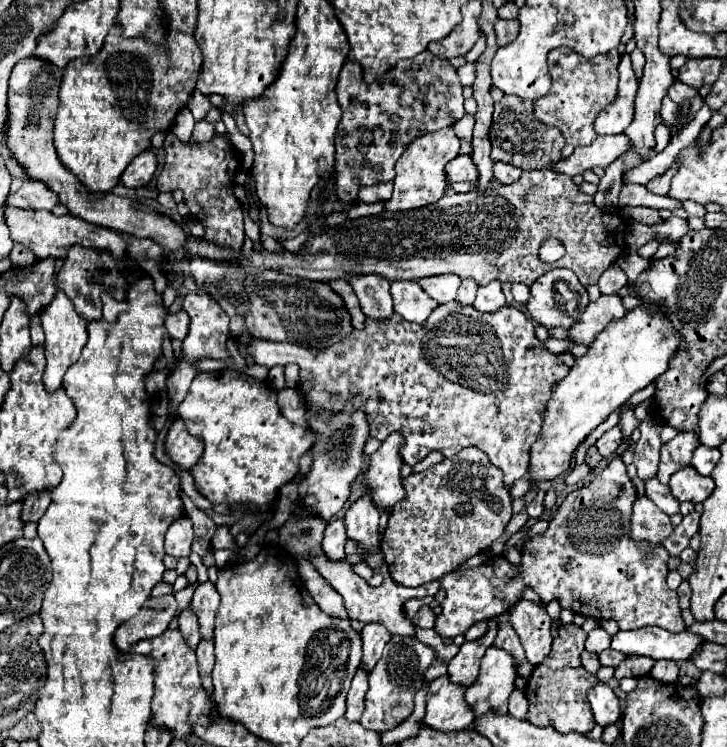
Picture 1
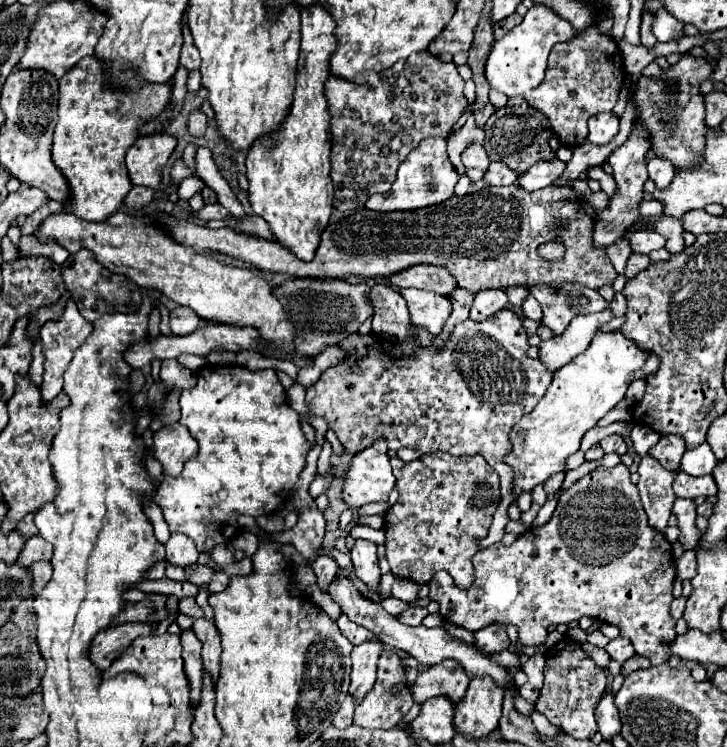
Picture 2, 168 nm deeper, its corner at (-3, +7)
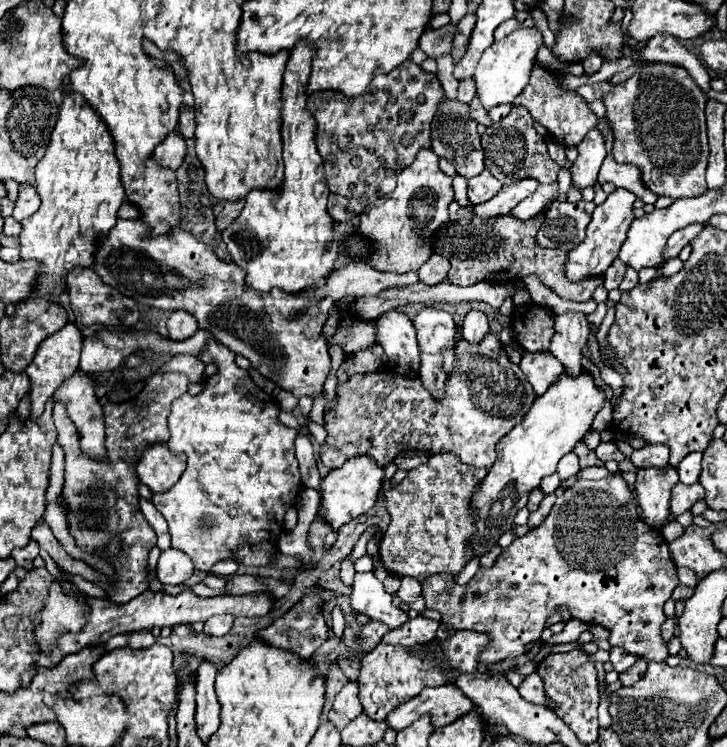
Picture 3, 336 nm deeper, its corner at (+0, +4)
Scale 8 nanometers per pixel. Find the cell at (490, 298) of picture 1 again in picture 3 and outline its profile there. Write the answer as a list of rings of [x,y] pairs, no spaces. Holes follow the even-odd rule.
[[[469,310],[463,320],[463,338],[469,342],[483,340],[483,336],[489,332],[489,320],[483,310]]]

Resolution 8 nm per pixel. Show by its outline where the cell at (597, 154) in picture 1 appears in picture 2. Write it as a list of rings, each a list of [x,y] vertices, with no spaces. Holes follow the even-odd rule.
[[[552,159],[552,161],[538,161],[536,165],[532,165],[532,169],[528,169],[526,173],[520,173],[516,179],[516,185],[526,189],[526,191],[536,191],[536,189],[544,189],[548,185],[552,185],[564,171],[566,163],[562,163],[560,159]]]

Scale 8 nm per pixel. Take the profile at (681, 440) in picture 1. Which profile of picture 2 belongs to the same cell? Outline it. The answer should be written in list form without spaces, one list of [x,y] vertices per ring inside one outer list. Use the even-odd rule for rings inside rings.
[[[666,435],[666,437],[660,437],[660,441],[648,451],[648,455],[658,459],[664,469],[678,471],[680,469],[680,459],[682,459],[684,451],[686,451],[686,447],[684,447],[682,437]]]

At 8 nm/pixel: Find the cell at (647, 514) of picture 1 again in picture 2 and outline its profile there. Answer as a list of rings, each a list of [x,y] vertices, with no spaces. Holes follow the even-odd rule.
[[[644,455],[638,467],[640,481],[640,499],[644,505],[644,511],[648,515],[648,523],[656,531],[664,531],[668,525],[668,519],[672,515],[672,505],[674,505],[674,491],[672,491],[672,481],[676,473],[670,473],[664,469],[654,457]]]

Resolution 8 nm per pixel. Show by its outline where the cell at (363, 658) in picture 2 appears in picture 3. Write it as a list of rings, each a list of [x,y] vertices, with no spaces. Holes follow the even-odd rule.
[[[347,682],[343,686],[343,690],[335,696],[333,708],[329,712],[329,720],[343,730],[345,724],[349,724],[349,720],[353,720],[353,716],[359,716],[363,712],[361,702],[359,702],[359,686],[355,682]]]

